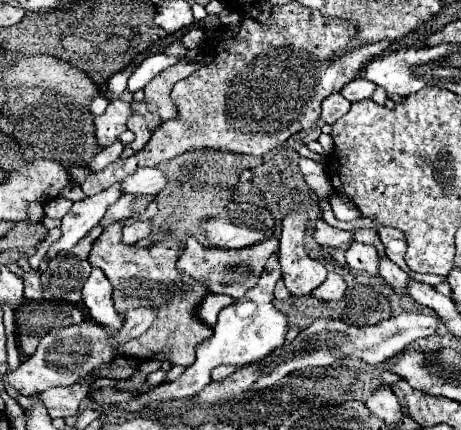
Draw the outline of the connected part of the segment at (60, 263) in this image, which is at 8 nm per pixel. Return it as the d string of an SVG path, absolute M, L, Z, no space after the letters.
M84 236L72 252L58 256L48 264L42 274L44 300L58 300L76 304L82 300L82 286L90 276L92 266L88 264L88 254L94 244L94 236Z

